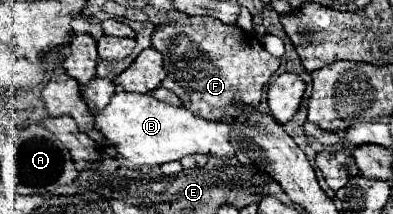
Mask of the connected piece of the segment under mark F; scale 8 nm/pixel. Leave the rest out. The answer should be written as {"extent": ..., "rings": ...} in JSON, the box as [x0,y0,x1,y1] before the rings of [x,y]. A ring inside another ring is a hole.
{"extent":[152,16,280,120],"rings":[[[190,16],[186,20],[164,22],[154,30],[152,46],[164,54],[166,78],[162,86],[180,96],[184,108],[206,120],[244,120],[248,110],[242,110],[238,102],[256,108],[262,100],[266,82],[280,66],[280,58],[268,54],[254,34],[238,26],[222,24],[212,16]]]}

